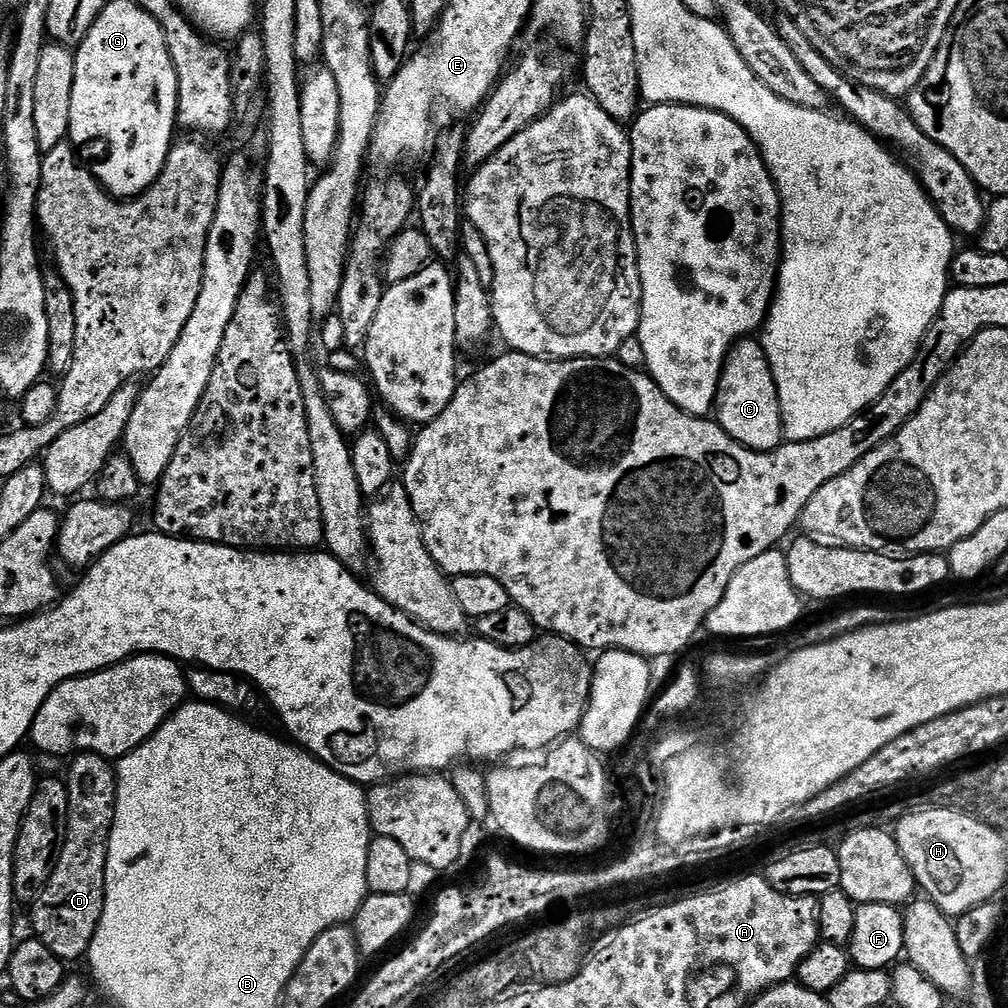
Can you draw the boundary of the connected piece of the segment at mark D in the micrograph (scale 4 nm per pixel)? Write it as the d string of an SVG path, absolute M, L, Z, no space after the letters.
M93 752L71 757L68 768L68 821L66 842L50 882L30 905L35 939L41 940L58 959L65 962L85 959L98 930L104 909L104 883L110 830L116 813L116 769L113 761Z

